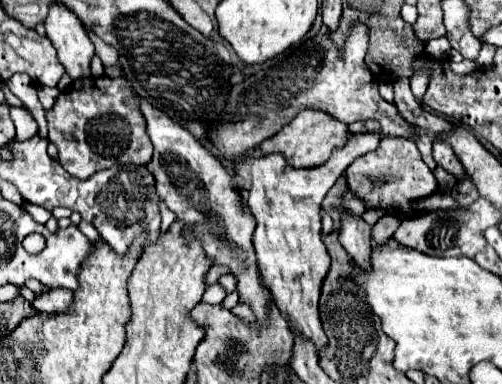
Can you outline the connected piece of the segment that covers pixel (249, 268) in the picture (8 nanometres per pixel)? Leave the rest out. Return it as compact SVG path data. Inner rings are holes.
M140 98L140 114L146 120L146 132L150 136L150 142L154 144L154 156L152 156L152 162L148 164L148 170L156 178L158 196L166 202L166 206L176 214L178 220L184 220L186 224L194 226L192 238L198 238L204 244L206 254L216 264L228 266L230 274L238 278L240 302L246 302L258 318L258 324L254 324L252 328L260 328L262 322L268 316L266 304L268 304L268 300L272 300L272 292L260 284L260 274L258 274L258 268L256 268L256 252L254 252L254 246L252 246L252 234L254 234L256 224L254 224L252 214L248 212L244 196L236 190L238 188L236 180L226 172L222 162L204 144L200 144L186 128L180 128L180 124L172 122L172 118L168 114L160 112L156 106L148 104L148 100L144 100L144 98Z

